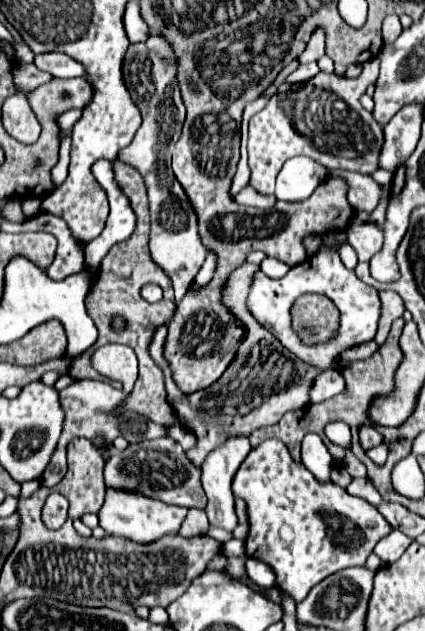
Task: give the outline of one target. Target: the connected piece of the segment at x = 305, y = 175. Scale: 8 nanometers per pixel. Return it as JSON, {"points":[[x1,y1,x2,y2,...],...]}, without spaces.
{"points":[[307,156,293,157,283,166,277,176,275,196,285,202,307,200,313,190,325,180,327,169]]}

